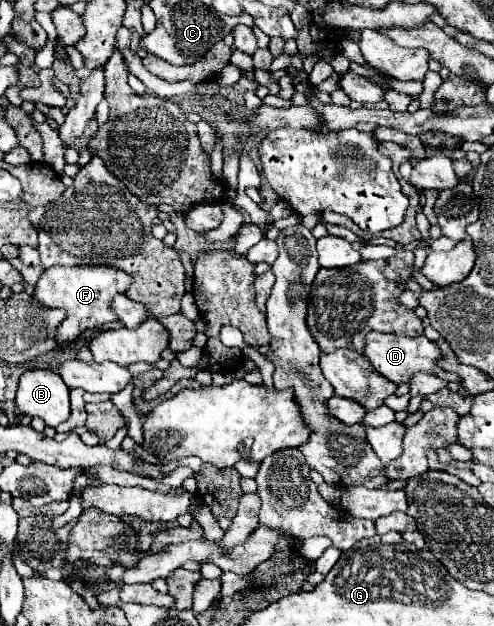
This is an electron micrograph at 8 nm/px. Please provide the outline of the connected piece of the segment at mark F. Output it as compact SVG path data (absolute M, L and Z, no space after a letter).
M53 266L43 272L35 286L35 300L49 308L65 308L67 318L59 326L59 348L77 340L77 336L95 326L103 326L115 320L111 312L111 300L115 294L125 292L131 286L131 276L111 266Z

